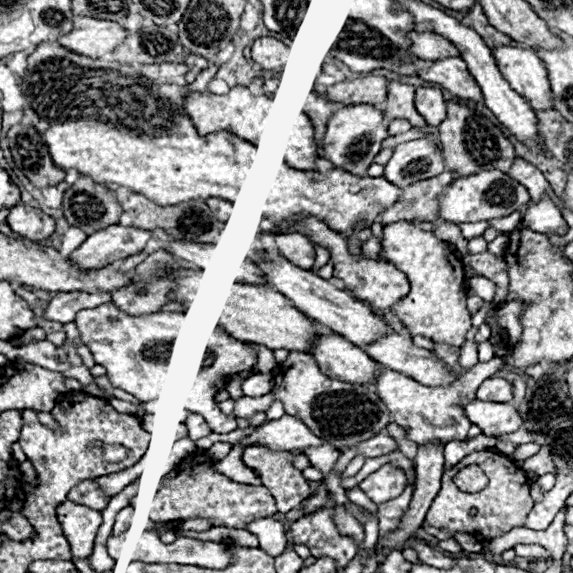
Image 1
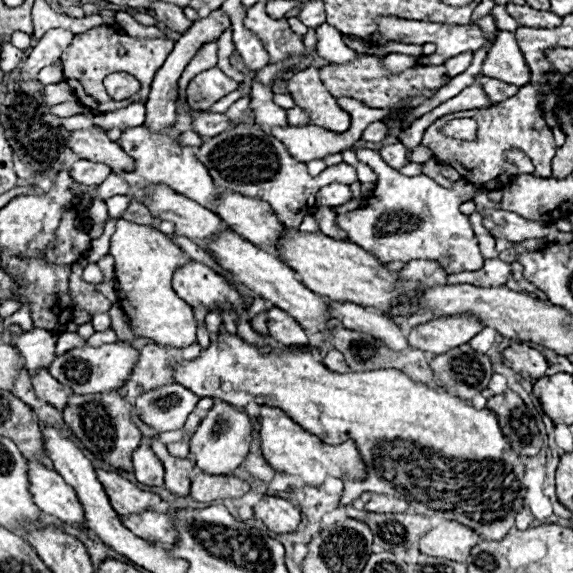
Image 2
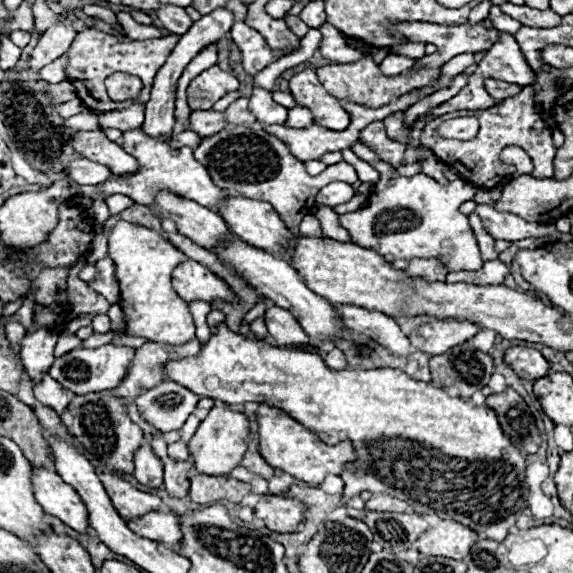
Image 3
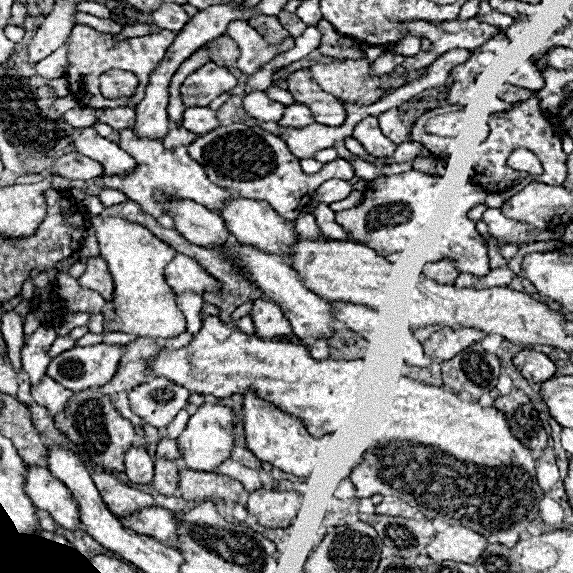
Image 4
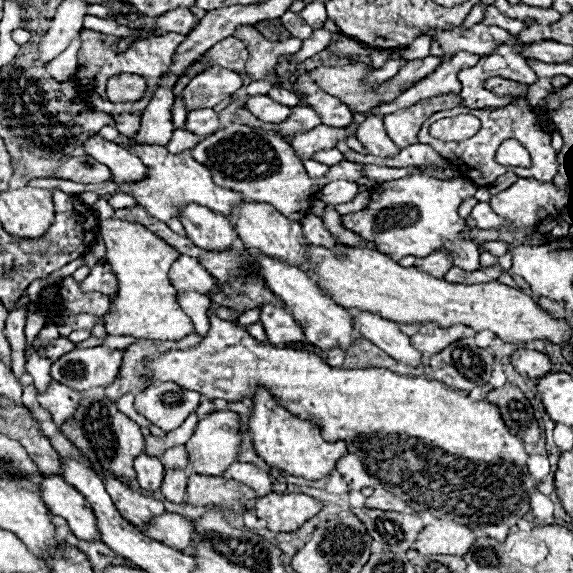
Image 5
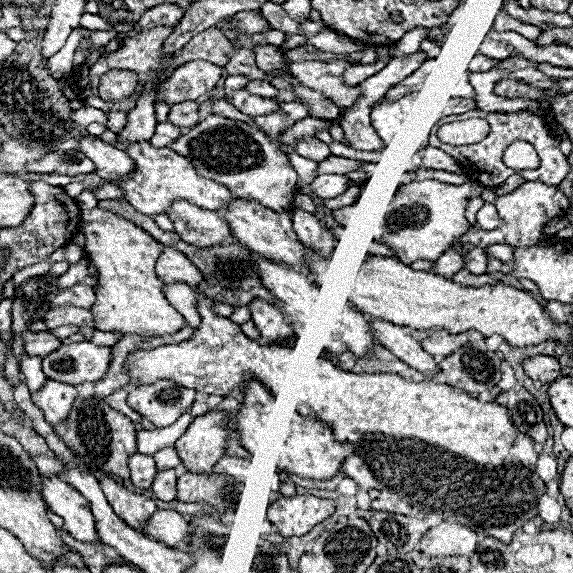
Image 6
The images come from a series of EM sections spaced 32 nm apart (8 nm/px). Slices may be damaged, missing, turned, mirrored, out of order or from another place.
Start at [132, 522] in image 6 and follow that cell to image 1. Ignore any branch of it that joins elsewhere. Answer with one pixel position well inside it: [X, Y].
[452, 71]

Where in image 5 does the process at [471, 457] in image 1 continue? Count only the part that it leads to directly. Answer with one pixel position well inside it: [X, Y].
[152, 58]

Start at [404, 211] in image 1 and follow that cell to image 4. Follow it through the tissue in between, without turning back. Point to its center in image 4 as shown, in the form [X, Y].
[132, 372]

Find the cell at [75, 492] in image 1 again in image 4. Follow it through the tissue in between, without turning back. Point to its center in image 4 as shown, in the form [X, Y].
[508, 93]

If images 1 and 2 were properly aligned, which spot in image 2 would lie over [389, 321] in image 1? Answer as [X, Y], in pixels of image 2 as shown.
[195, 249]

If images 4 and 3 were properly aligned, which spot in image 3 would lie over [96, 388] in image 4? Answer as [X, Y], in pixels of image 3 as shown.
[101, 391]

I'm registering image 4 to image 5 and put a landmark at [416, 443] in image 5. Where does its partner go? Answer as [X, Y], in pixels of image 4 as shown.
[427, 449]

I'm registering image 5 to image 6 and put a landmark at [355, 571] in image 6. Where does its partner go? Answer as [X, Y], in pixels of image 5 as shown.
[348, 568]

